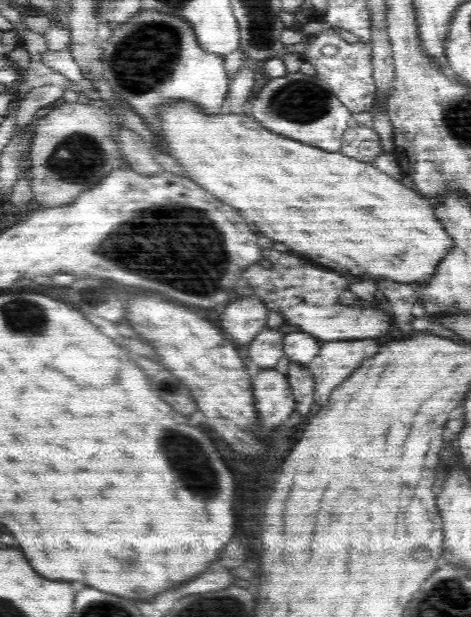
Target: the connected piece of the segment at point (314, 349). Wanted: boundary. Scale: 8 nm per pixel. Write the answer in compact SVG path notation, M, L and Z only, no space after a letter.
M286 329L284 336L284 363L307 365L322 348L323 342L306 331Z

